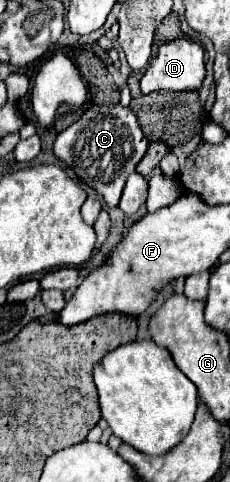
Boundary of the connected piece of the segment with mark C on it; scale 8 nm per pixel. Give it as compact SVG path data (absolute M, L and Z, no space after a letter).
M92 105L84 115L66 131L58 133L53 152L68 167L76 171L82 183L96 189L108 207L118 207L124 183L148 149L148 139L144 137L136 115L130 107L118 105Z

